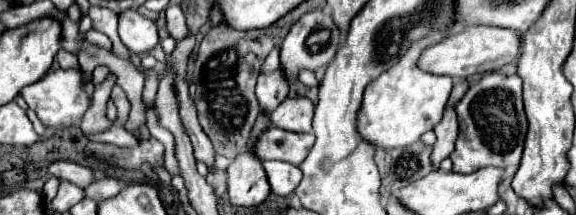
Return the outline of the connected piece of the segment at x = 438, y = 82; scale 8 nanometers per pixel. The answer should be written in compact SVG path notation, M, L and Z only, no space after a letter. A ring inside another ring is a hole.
M434 33L414 43L414 47L410 47L410 51L396 63L396 67L390 67L384 75L380 75L366 87L364 101L358 111L358 133L362 135L362 139L378 149L390 151L398 147L404 149L416 143L426 131L434 129L434 125L442 119L446 101L450 97L452 79L424 73L416 67L416 59L424 47L438 43L444 37L446 33Z

